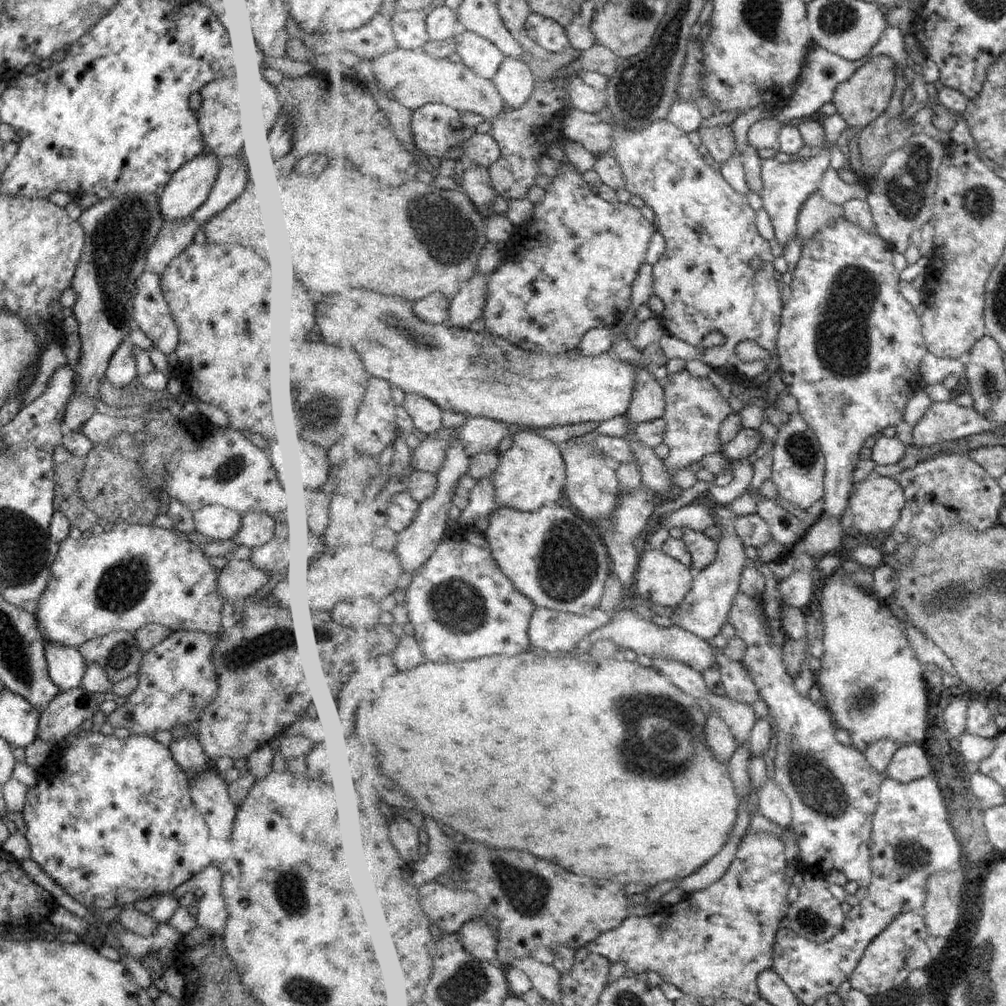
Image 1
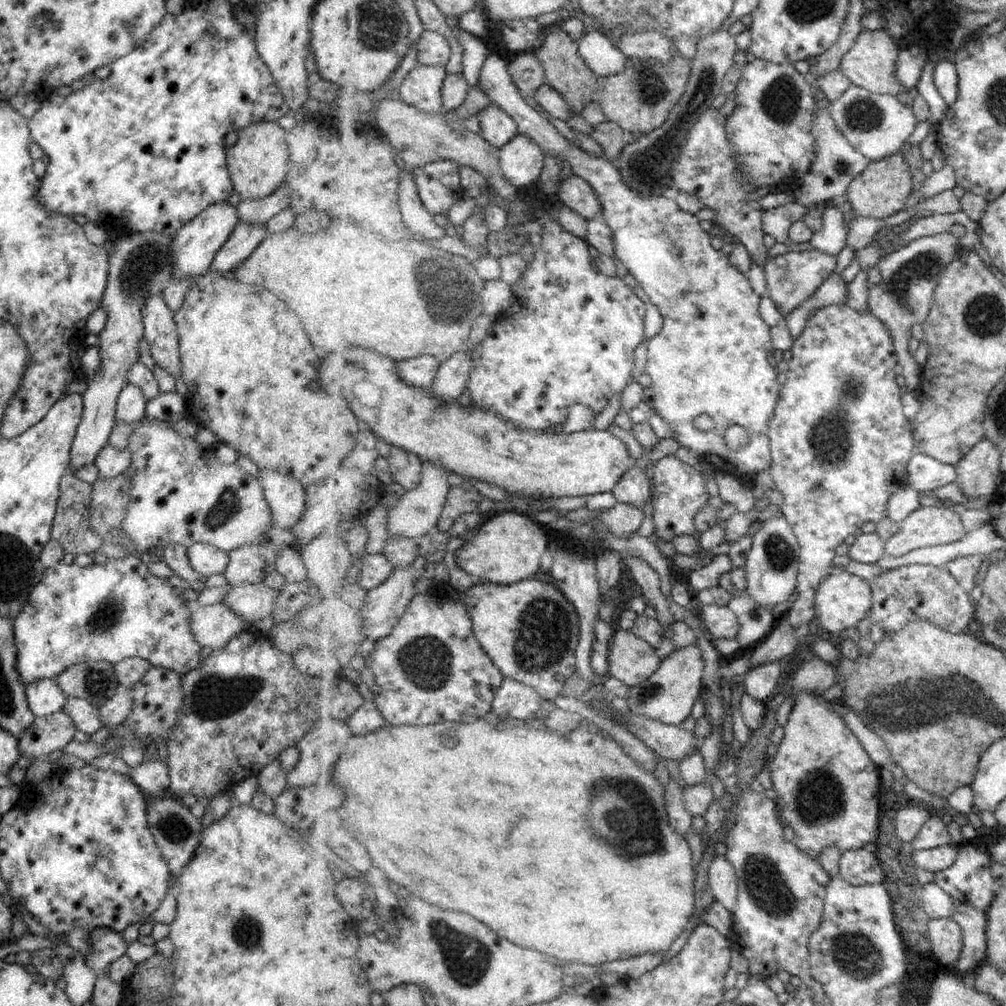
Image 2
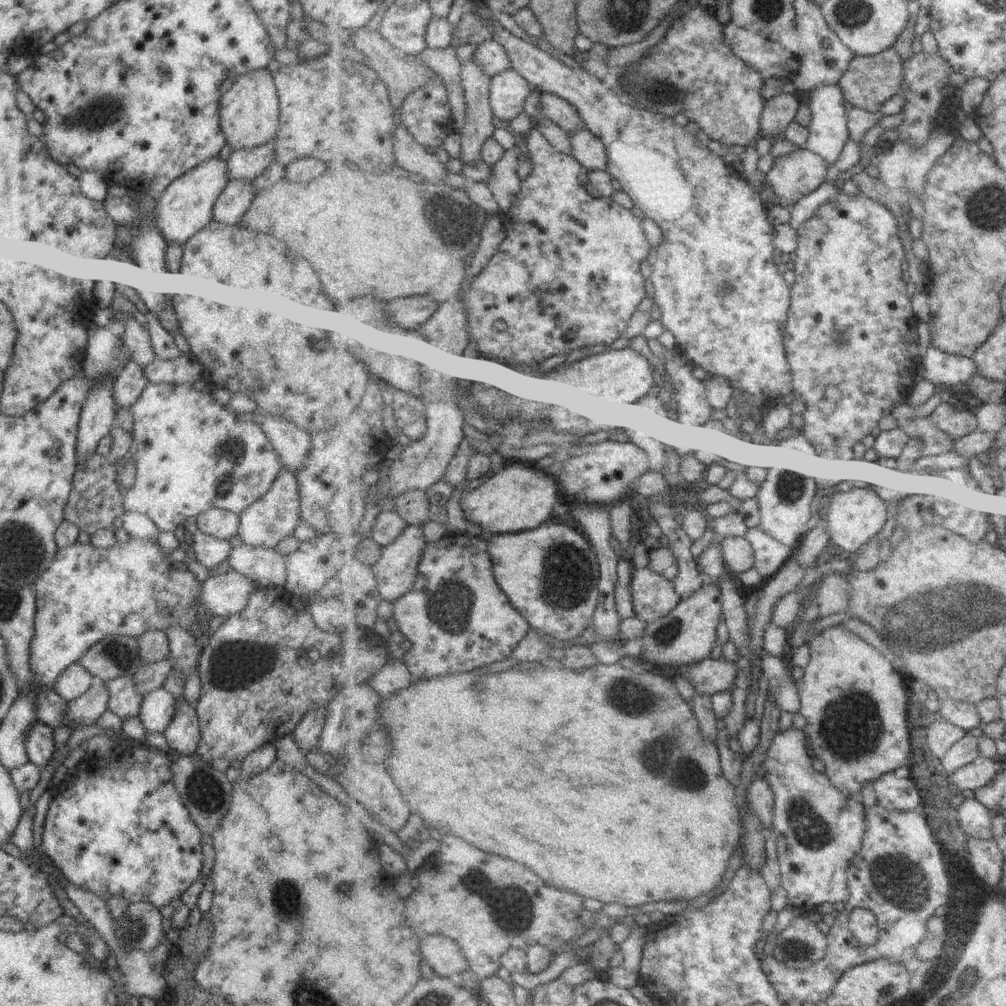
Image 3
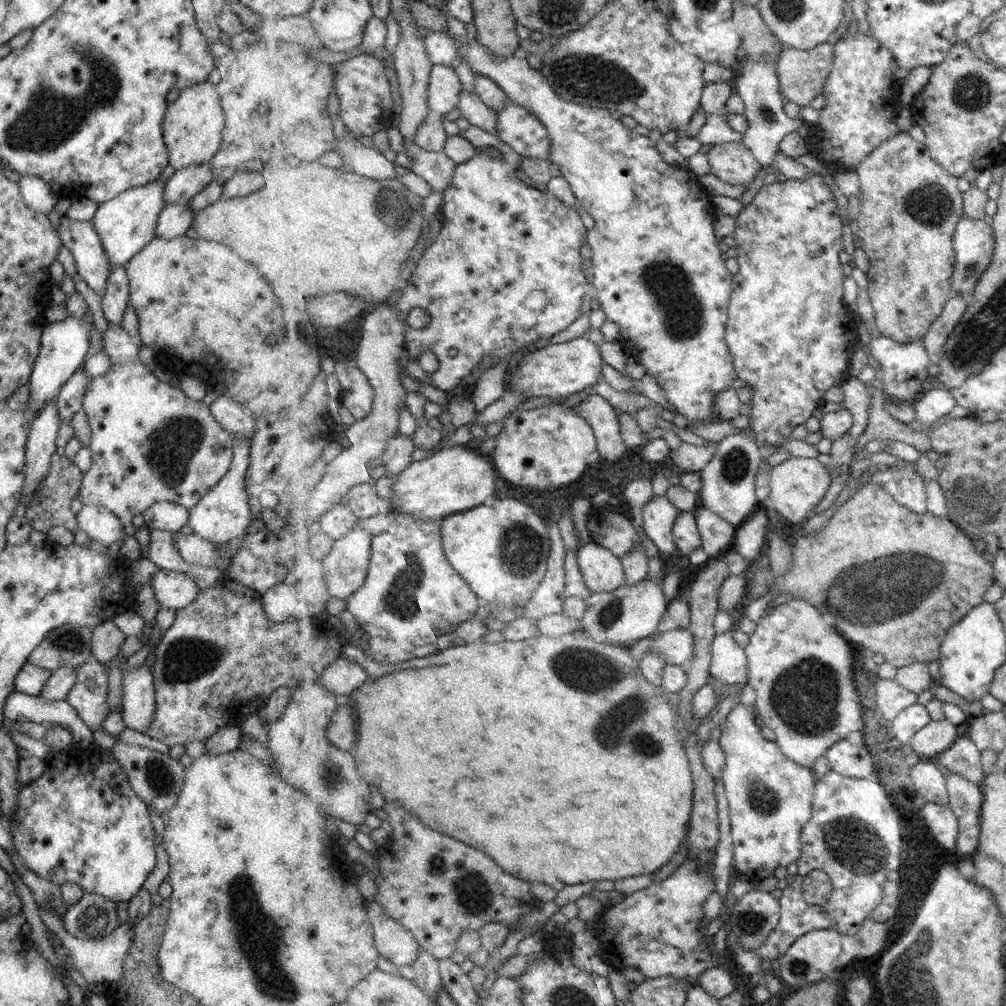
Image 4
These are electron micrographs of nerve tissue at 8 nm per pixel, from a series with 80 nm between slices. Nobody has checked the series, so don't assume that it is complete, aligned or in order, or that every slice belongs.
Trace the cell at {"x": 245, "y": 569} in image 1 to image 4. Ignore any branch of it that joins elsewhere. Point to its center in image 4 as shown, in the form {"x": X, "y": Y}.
{"x": 171, "y": 590}

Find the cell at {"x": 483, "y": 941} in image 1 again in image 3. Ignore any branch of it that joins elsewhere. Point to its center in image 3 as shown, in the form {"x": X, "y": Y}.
{"x": 444, "y": 955}

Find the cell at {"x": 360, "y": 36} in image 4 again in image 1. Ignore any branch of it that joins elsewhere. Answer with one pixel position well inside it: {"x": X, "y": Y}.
{"x": 411, "y": 31}

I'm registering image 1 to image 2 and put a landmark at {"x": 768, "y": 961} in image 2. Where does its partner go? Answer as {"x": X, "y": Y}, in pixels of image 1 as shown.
{"x": 824, "y": 868}

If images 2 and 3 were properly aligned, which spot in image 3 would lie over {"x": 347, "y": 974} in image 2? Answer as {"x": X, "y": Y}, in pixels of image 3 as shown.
{"x": 392, "y": 931}

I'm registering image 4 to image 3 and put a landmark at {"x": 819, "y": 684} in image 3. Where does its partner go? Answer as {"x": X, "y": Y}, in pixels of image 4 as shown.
{"x": 769, "y": 654}

